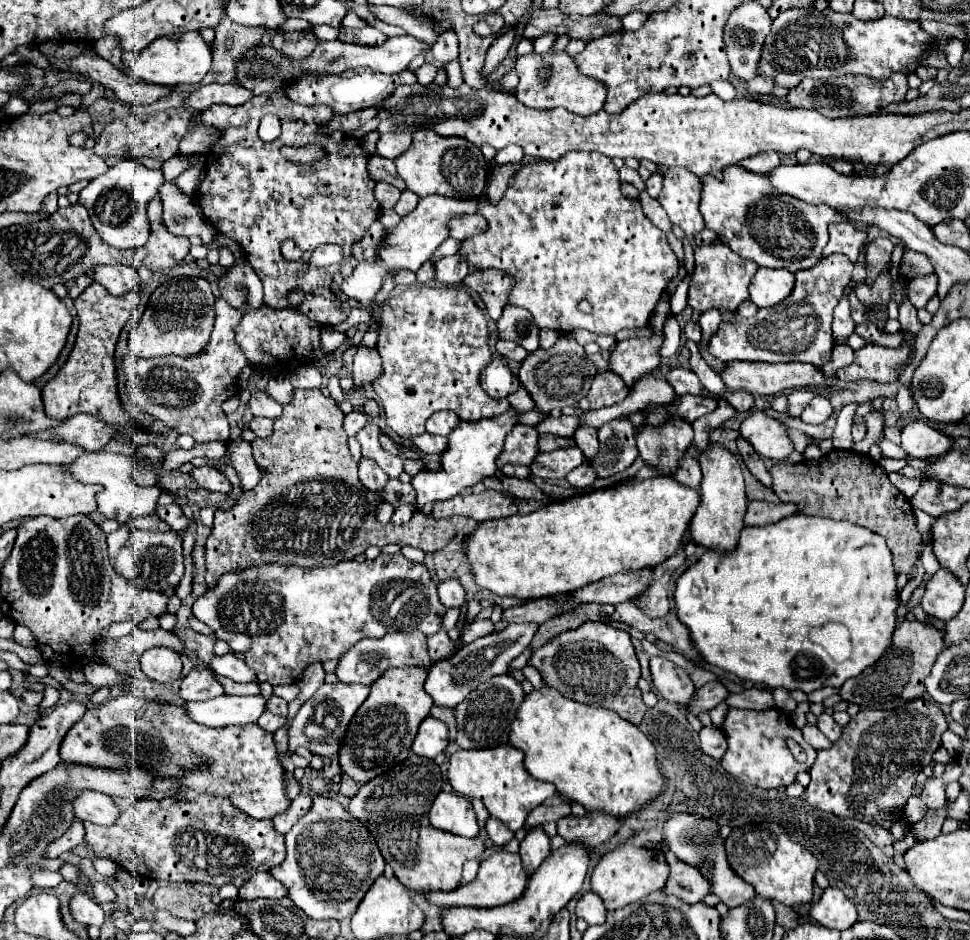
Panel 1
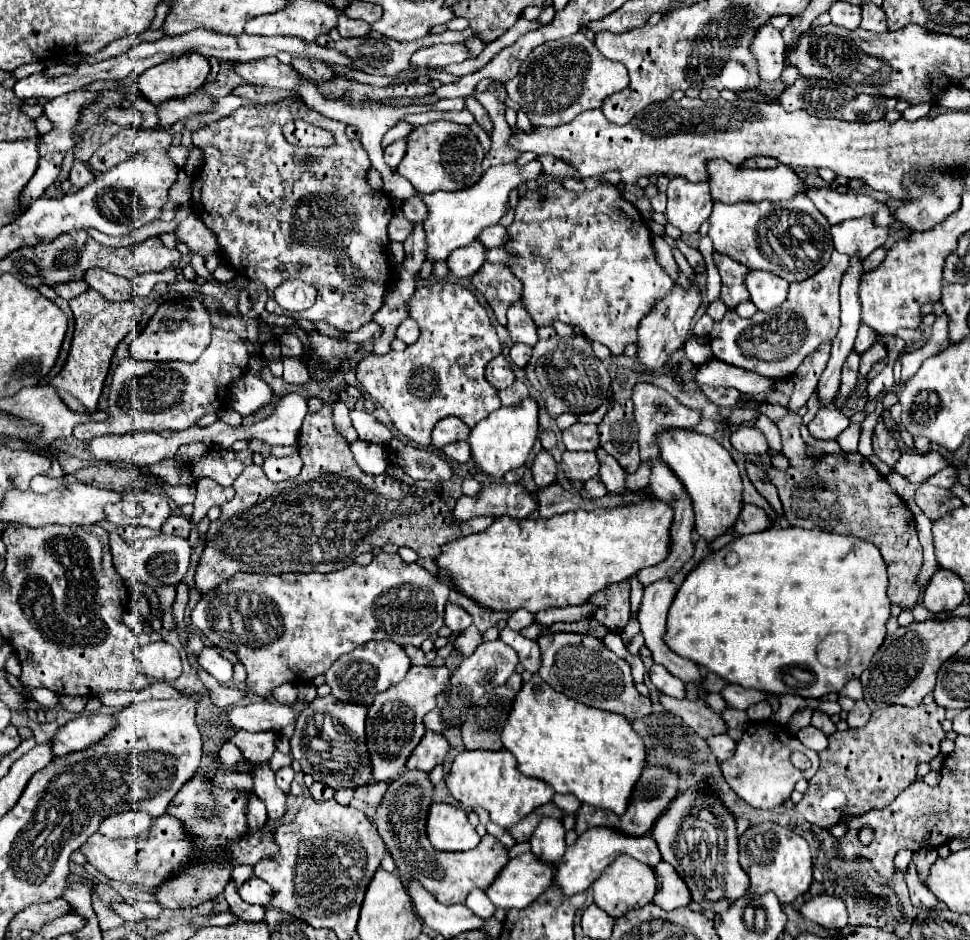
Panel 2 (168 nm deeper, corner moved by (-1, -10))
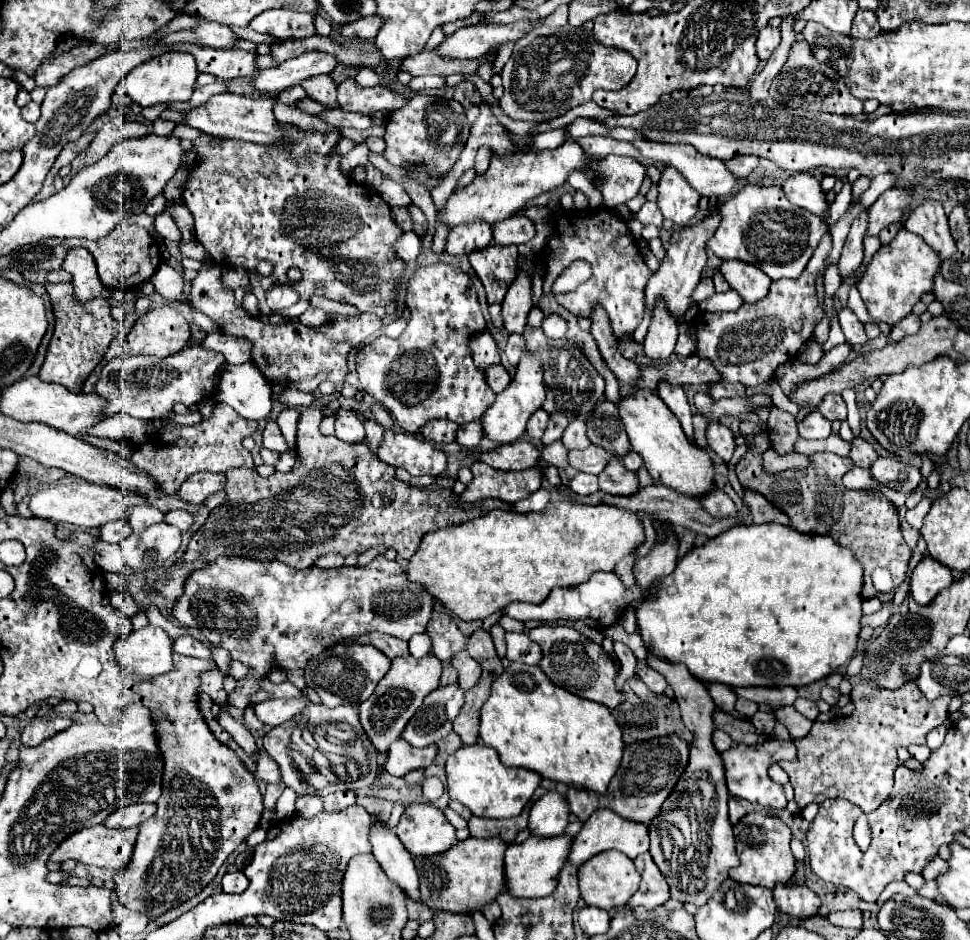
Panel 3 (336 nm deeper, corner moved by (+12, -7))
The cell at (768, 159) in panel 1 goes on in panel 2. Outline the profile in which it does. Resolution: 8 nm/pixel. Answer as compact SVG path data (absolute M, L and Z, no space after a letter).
M756 156L756 158L748 158L742 166L744 166L744 168L762 168L762 170L766 170L766 168L776 168L778 162L776 162L776 158Z

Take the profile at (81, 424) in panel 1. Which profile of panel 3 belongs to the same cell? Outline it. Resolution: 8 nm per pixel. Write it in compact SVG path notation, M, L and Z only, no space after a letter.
M191 345L181 353L169 355L167 359L151 357L117 357L101 369L101 377L95 385L95 391L107 399L103 413L107 417L115 413L129 413L139 419L157 419L163 413L171 411L175 403L195 405L213 395L215 379L225 363L221 353L203 349L201 345Z

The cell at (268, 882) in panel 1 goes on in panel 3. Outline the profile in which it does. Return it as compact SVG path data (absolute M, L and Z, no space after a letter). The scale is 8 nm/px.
M229 871L229 873L225 873L223 875L223 891L225 893L241 893L241 891L245 891L247 889L247 883L249 883L249 879L241 873L241 871Z

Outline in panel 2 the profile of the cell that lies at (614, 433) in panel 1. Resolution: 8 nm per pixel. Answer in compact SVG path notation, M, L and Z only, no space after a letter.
M622 400L612 406L598 426L600 446L618 460L626 474L634 474L640 466L638 432L634 422L634 402Z

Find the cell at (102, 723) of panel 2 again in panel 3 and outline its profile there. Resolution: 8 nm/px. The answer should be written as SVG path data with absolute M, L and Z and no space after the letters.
M49 717L49 719L35 719L21 731L21 743L23 745L39 745L41 741L49 739L51 735L57 735L65 727L73 725L73 719L69 717Z

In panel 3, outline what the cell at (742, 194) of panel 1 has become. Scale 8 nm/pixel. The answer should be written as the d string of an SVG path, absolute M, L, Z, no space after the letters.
M745 185L735 197L725 199L719 209L723 221L707 247L721 259L739 259L753 263L773 281L783 277L797 279L809 263L821 237L827 233L825 221L787 203L787 199L783 199L783 191L779 191L779 185Z

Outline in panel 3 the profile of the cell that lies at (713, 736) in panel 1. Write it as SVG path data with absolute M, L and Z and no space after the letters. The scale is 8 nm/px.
M715 731L713 733L713 743L715 743L715 747L717 747L717 751L727 751L731 745L733 745L733 739L725 733L725 731Z

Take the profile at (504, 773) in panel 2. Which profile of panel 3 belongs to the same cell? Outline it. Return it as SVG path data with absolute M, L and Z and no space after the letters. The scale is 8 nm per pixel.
M483 743L463 745L447 759L447 789L449 797L461 801L477 817L501 819L515 817L523 811L531 795L541 783L541 775L523 767L505 767L493 747Z

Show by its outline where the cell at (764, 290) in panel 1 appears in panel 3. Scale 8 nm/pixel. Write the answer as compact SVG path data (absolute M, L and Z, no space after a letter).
M723 261L721 273L745 303L757 303L759 299L763 299L771 285L771 279L767 279L767 275L759 271L759 267L743 261Z

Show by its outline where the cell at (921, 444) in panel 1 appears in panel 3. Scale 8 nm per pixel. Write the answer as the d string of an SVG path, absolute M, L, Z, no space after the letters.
M879 457L869 471L873 481L903 493L911 493L921 483L921 471L917 467L901 463L893 457Z

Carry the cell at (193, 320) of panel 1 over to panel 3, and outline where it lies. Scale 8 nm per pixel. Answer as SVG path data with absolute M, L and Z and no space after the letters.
M161 307L141 315L123 341L127 355L167 357L179 353L191 337L189 323L173 307Z

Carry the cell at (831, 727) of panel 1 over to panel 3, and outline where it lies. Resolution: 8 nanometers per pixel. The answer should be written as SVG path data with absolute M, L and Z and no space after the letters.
M799 697L799 699L793 703L793 707L795 707L801 715L805 715L807 719L811 719L811 721L815 721L817 715L819 715L819 709L817 709L815 701L809 701L809 699L801 699L801 697Z

